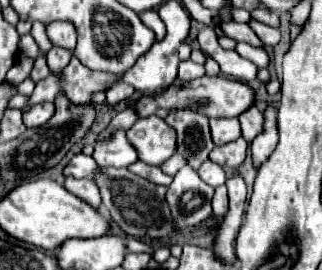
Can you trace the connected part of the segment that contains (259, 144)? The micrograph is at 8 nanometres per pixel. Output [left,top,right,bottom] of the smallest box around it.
[252,105,278,167]

